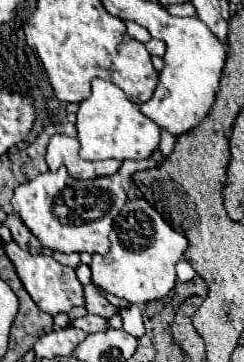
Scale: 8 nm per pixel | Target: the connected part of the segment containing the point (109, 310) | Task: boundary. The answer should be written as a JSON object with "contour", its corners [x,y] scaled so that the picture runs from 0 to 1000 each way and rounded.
{"contour":[[[381,782],[348,787],[348,854],[365,865],[430,876],[430,881],[455,881],[488,859],[488,848],[455,843],[422,815],[398,809],[398,793]]]}

